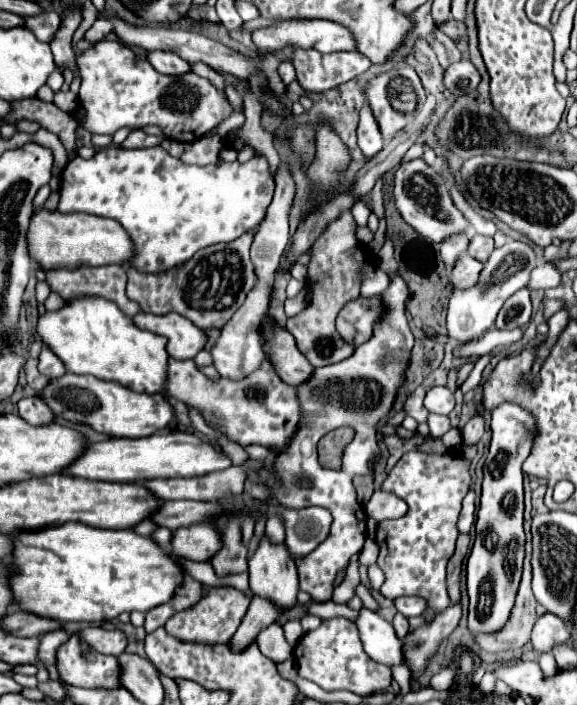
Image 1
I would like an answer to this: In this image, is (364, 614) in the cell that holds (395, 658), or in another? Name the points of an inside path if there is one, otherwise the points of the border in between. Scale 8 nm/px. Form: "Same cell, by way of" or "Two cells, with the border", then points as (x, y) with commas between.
Same cell, by way of (368, 634)

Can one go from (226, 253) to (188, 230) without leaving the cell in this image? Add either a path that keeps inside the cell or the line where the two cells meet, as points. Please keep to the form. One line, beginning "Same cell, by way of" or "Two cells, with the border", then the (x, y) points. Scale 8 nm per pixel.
Two cells, with the border (157, 275), (185, 264), (187, 260), (193, 258), (203, 248), (208, 248), (213, 244), (232, 242), (250, 229), (256, 229)

